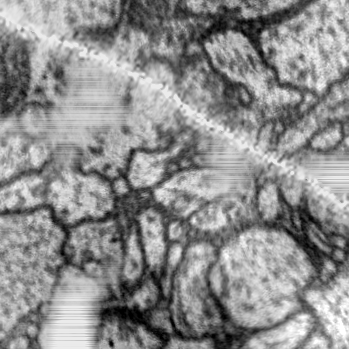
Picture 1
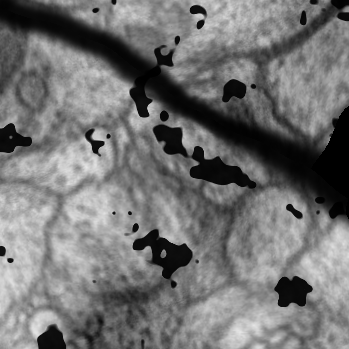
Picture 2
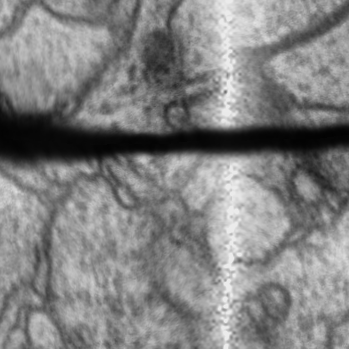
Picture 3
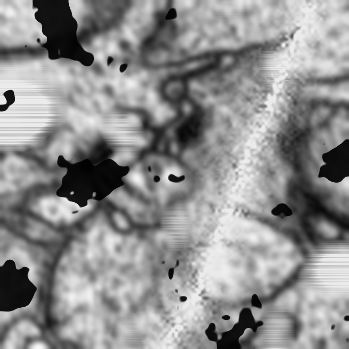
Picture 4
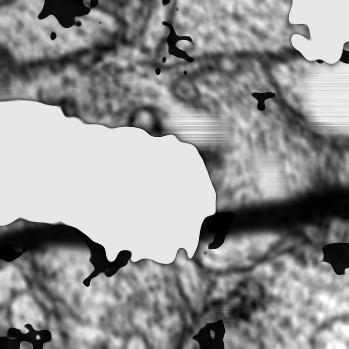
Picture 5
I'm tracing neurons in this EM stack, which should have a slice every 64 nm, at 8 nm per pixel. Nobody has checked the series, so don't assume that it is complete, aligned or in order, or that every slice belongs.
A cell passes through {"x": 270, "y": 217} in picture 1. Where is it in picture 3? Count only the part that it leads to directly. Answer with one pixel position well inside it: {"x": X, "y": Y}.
{"x": 283, "y": 163}

